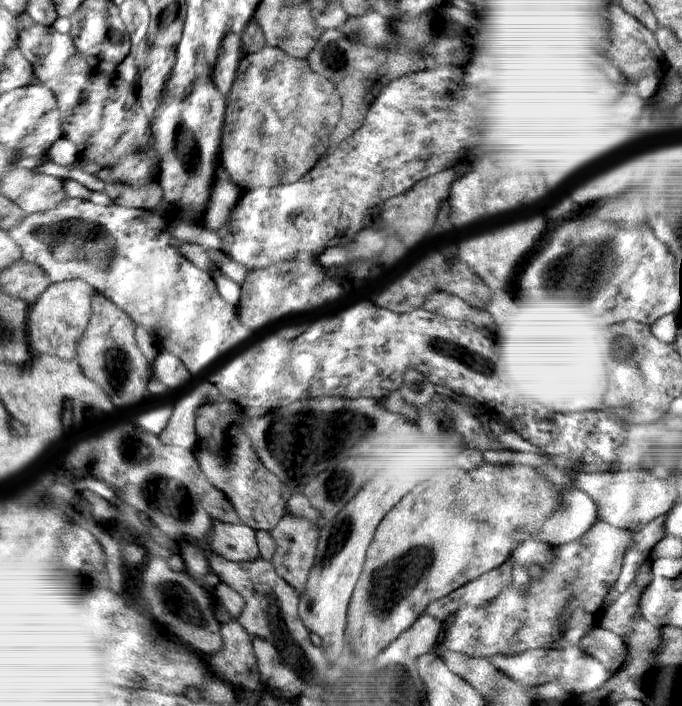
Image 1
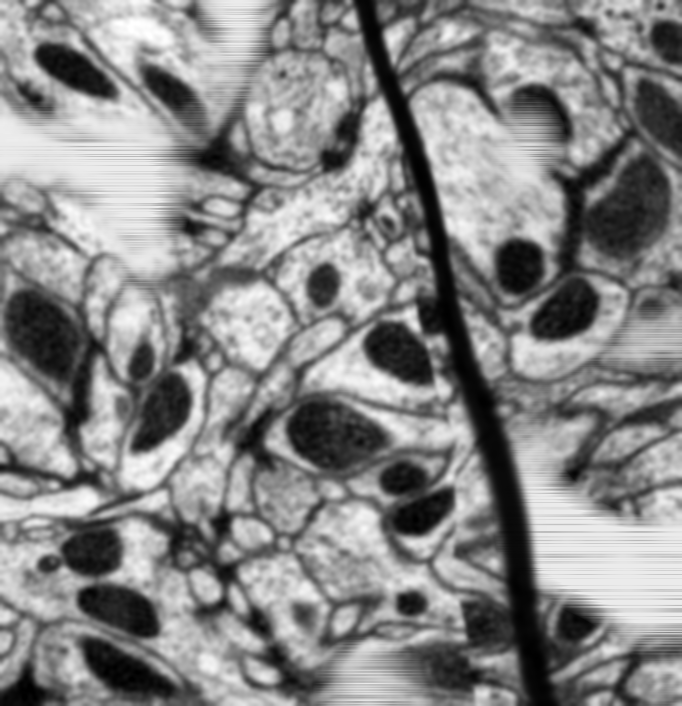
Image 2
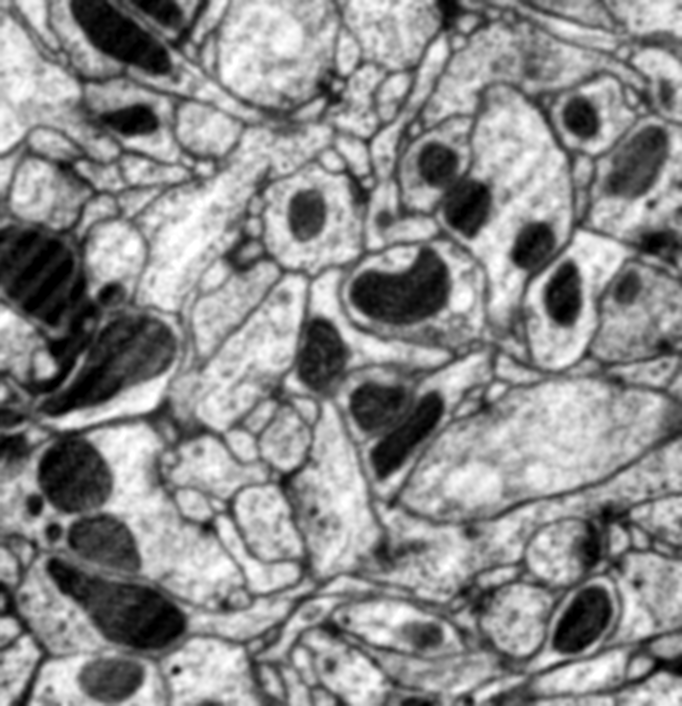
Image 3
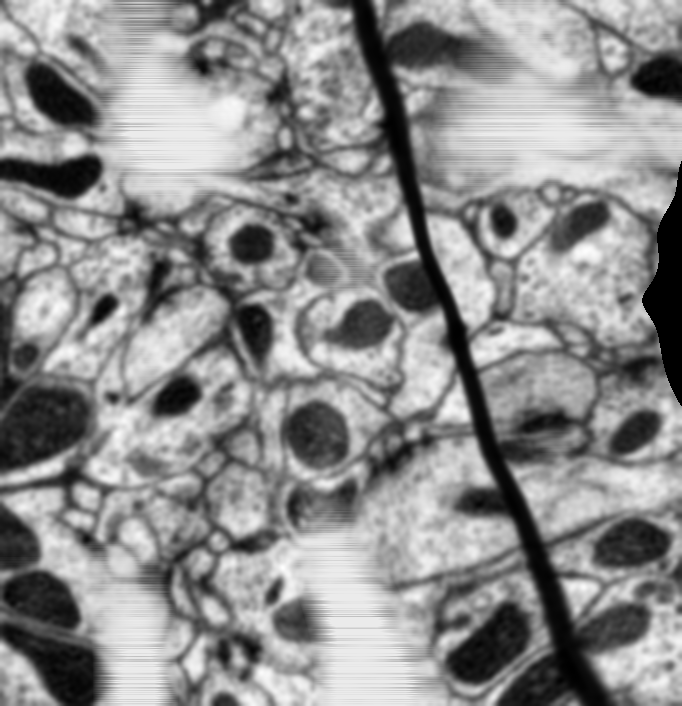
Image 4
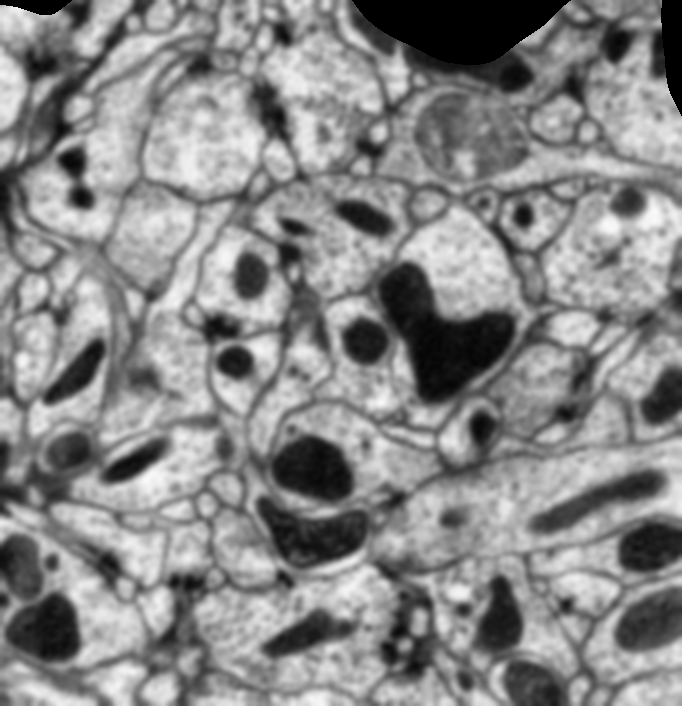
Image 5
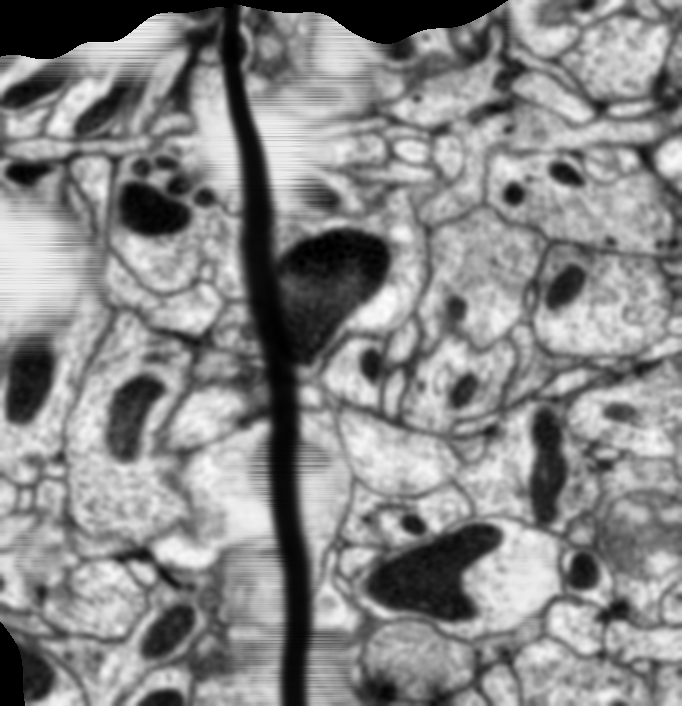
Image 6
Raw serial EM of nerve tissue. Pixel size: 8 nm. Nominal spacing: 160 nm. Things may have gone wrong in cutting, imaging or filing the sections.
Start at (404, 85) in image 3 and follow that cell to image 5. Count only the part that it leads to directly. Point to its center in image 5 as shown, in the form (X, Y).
(167, 383)

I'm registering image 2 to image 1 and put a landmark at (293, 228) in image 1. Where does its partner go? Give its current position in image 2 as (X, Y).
(324, 203)

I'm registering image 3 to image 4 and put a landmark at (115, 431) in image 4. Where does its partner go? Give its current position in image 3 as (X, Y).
(192, 370)

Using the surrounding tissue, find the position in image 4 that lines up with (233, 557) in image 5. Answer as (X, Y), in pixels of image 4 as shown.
(238, 524)

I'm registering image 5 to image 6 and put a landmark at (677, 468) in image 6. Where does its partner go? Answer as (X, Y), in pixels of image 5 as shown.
(400, 92)

